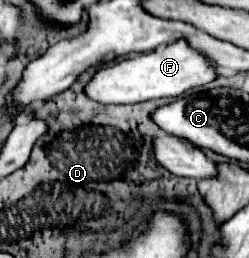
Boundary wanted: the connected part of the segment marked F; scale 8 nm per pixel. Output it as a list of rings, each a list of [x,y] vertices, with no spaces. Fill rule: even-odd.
[[[179,38],[173,44],[159,46],[157,50],[123,60],[115,66],[101,68],[85,86],[85,94],[101,104],[137,104],[155,98],[169,98],[187,92],[189,88],[209,84],[217,78],[215,64],[209,58]]]

